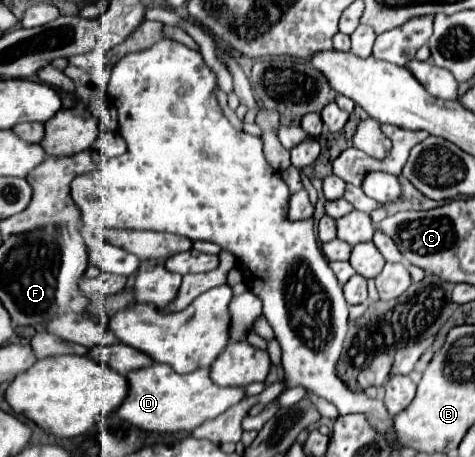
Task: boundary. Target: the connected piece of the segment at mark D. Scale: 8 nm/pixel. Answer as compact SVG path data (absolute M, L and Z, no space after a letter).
M152 363L150 367L128 373L126 377L130 381L130 391L116 415L146 431L194 431L204 421L216 419L218 415L240 403L246 395L244 389L218 387L214 381L210 381L208 369L196 369L192 373L180 375L170 365Z

